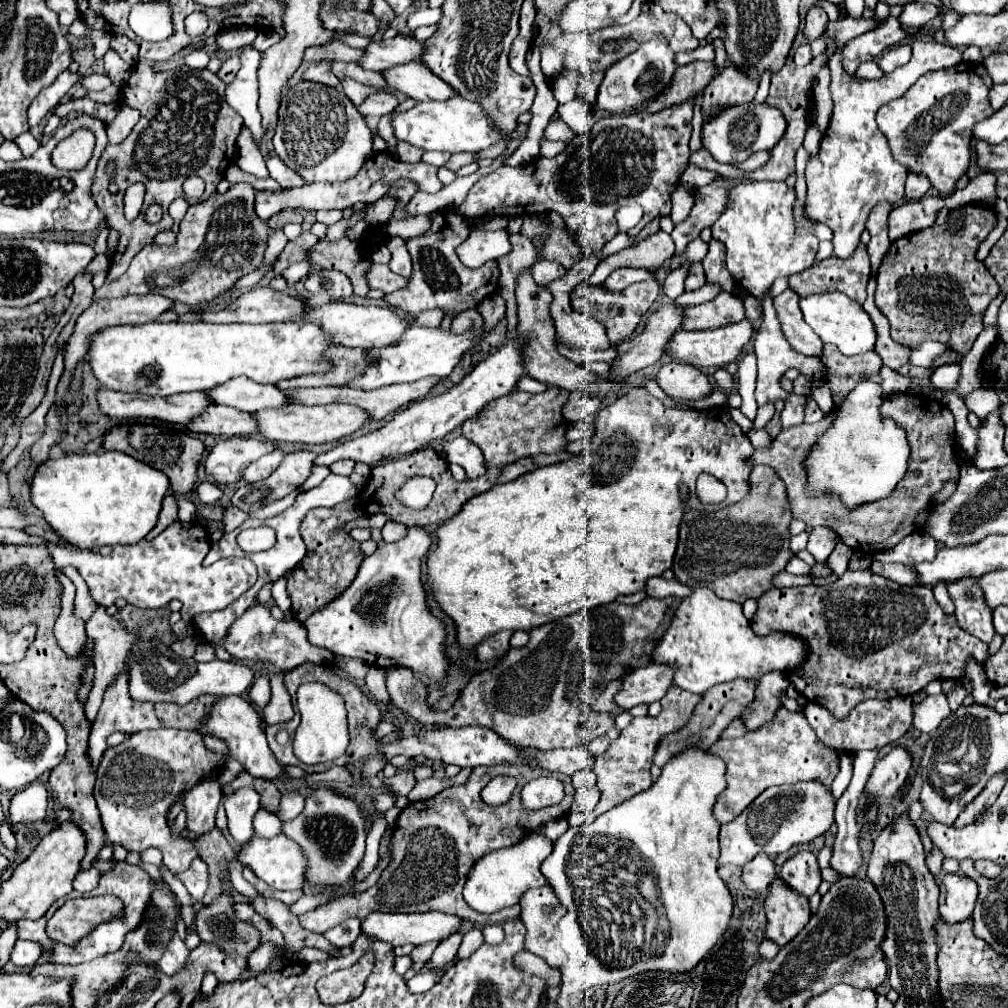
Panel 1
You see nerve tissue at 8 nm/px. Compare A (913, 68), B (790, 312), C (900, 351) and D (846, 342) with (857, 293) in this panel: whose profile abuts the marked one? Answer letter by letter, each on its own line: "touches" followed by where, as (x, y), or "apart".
A: touches (848, 256)
B: touches (795, 292)
C: touches (865, 289)
D: touches (834, 291)

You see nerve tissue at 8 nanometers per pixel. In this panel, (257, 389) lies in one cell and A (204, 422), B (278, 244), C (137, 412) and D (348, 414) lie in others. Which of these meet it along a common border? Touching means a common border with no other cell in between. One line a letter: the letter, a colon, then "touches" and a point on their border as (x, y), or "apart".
A: touches (235, 406)
B: apart
C: touches (210, 397)
D: touches (273, 407)

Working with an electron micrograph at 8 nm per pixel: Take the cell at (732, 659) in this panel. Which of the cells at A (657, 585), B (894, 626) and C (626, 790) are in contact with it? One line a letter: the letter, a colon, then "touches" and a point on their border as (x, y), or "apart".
A: touches (686, 596)
B: touches (791, 634)
C: touches (688, 690)

